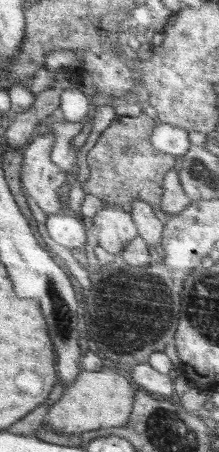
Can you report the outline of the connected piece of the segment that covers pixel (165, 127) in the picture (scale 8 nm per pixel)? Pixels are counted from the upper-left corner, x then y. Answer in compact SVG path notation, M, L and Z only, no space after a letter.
M158 123L150 137L154 148L177 158L185 154L191 145L188 131L169 123Z

